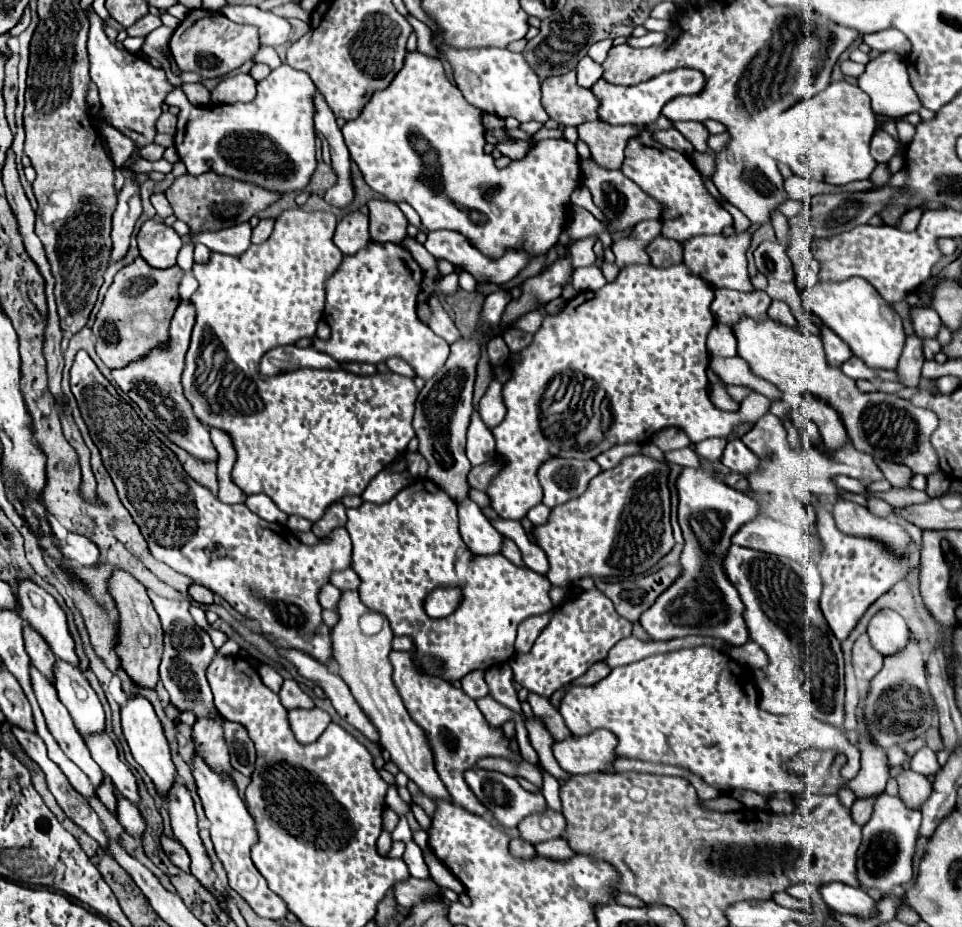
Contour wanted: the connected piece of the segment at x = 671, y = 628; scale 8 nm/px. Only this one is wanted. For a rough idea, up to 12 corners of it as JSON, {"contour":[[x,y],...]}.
{"contour":[[706,470],[676,486],[682,576],[640,616],[652,640],[742,646],[744,604],[724,572],[760,516]]}

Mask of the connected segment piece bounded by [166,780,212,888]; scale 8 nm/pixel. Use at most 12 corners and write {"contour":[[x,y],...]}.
{"contour":[[180,780],[166,806],[174,836],[192,858],[192,874],[212,888],[212,862],[198,836],[194,802]]}

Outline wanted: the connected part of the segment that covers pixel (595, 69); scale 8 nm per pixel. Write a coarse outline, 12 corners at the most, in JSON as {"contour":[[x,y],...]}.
{"contour":[[590,56],[576,66],[578,84],[590,88],[602,68]]}

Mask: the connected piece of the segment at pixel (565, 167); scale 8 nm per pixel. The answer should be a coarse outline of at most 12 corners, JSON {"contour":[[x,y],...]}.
{"contour":[[438,58],[342,128],[350,158],[426,230],[492,260],[548,252],[576,148],[496,168],[480,108]]}

